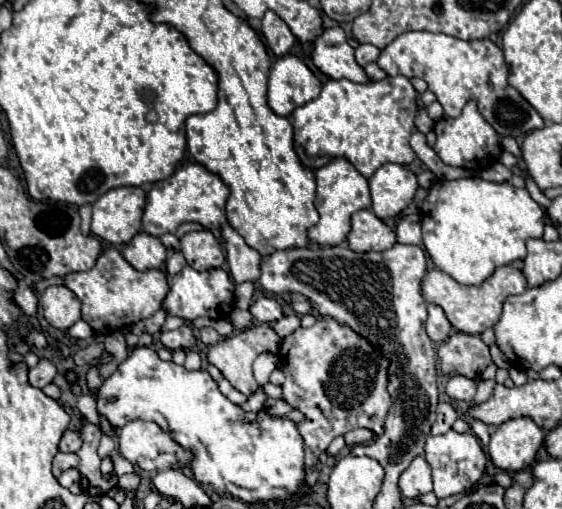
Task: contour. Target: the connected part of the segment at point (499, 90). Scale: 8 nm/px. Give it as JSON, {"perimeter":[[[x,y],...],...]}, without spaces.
{"perimeter":[[[404,32],[392,44],[388,44],[376,64],[388,76],[418,76],[426,80],[428,90],[432,90],[444,108],[448,118],[456,118],[464,104],[476,102],[478,112],[496,130],[500,138],[512,136],[522,140],[528,132],[544,128],[544,118],[528,104],[518,90],[514,90],[508,80],[508,66],[504,62],[502,50],[490,40],[460,40],[440,32]]]}

